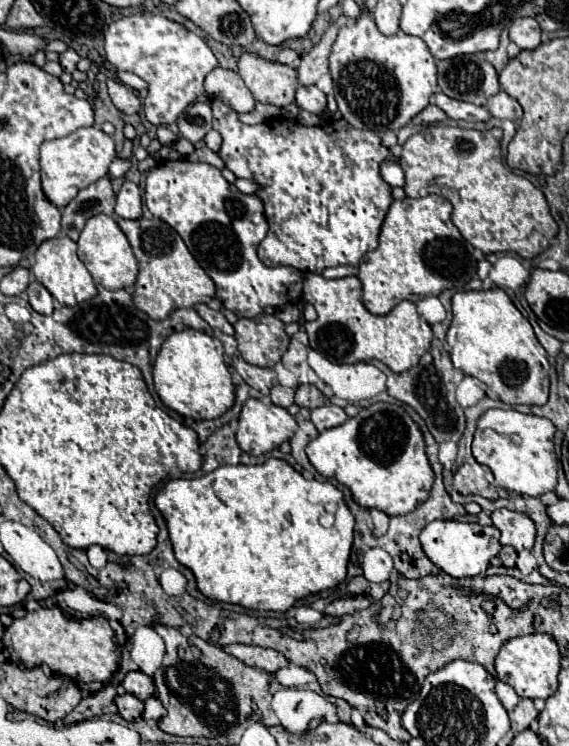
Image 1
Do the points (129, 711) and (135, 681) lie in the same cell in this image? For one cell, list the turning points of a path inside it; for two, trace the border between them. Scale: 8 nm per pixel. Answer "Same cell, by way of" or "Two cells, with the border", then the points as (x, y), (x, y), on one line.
Two cells, with the border (122, 692), (128, 692), (128, 694), (133, 694), (134, 696), (137, 696), (140, 700), (143, 701)

